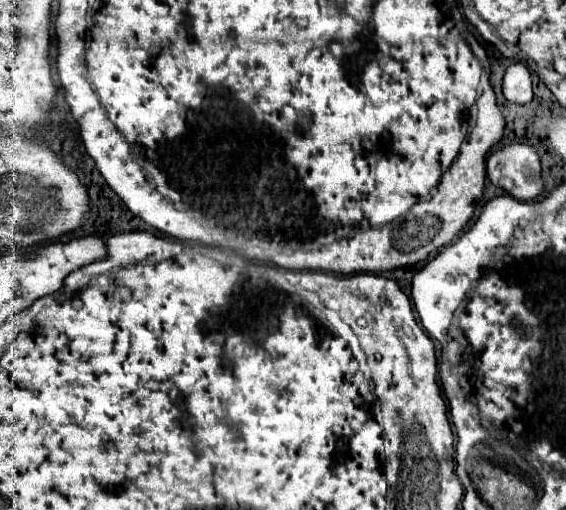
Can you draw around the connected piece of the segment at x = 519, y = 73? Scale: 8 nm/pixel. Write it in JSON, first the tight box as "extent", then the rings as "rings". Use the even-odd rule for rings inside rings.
{"extent":[502,63,532,105],"rings":[[[514,63],[506,69],[506,75],[502,79],[502,93],[506,101],[516,105],[526,105],[532,101],[530,73],[522,63]]]}

